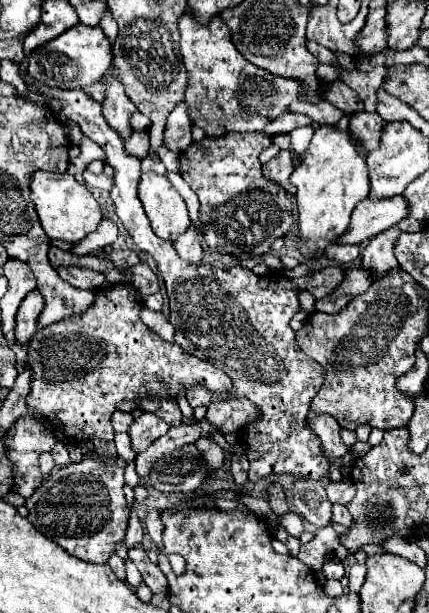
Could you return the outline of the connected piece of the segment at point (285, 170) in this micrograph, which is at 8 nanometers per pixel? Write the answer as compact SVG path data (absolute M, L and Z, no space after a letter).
M280 151L272 161L262 165L264 177L284 187L288 193L296 193L296 187L290 183L290 175L294 171L294 163L290 161L290 151Z

